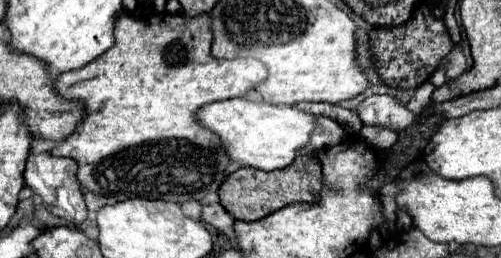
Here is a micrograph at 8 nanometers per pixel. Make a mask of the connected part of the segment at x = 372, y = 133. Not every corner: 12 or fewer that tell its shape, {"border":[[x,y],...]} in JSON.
{"border":[[364,126],[360,136],[366,144],[388,150],[398,132],[384,126]]}

